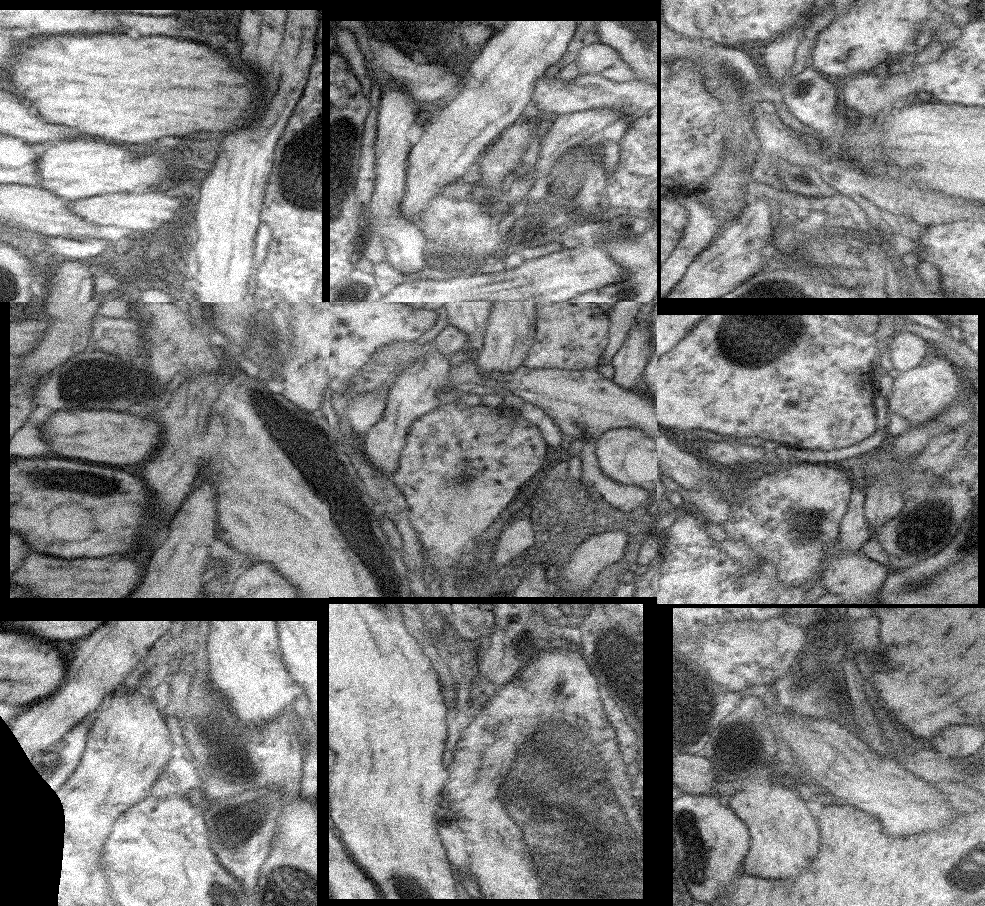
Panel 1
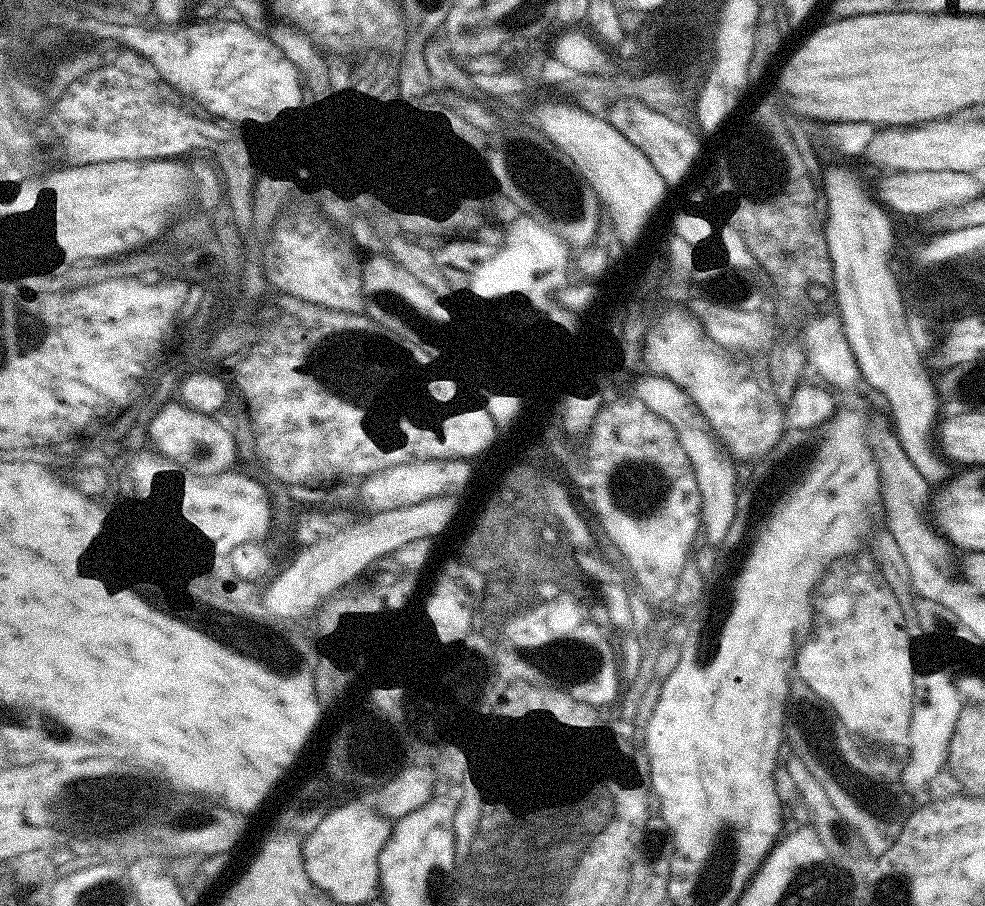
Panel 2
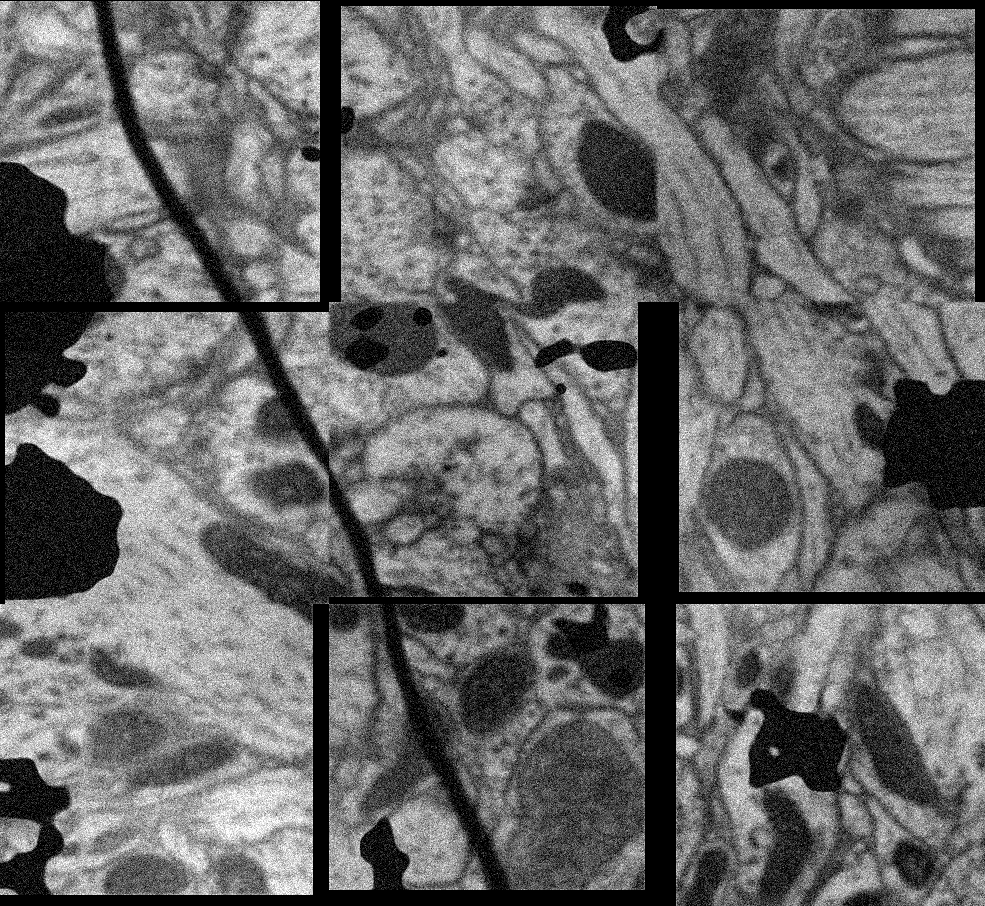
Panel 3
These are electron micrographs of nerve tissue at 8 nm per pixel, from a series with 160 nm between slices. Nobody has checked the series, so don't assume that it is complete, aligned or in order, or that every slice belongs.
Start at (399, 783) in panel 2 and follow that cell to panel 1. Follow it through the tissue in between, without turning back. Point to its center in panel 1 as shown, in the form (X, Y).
(690, 774)

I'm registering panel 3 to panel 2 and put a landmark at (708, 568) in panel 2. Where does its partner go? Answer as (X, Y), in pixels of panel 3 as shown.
(807, 574)

